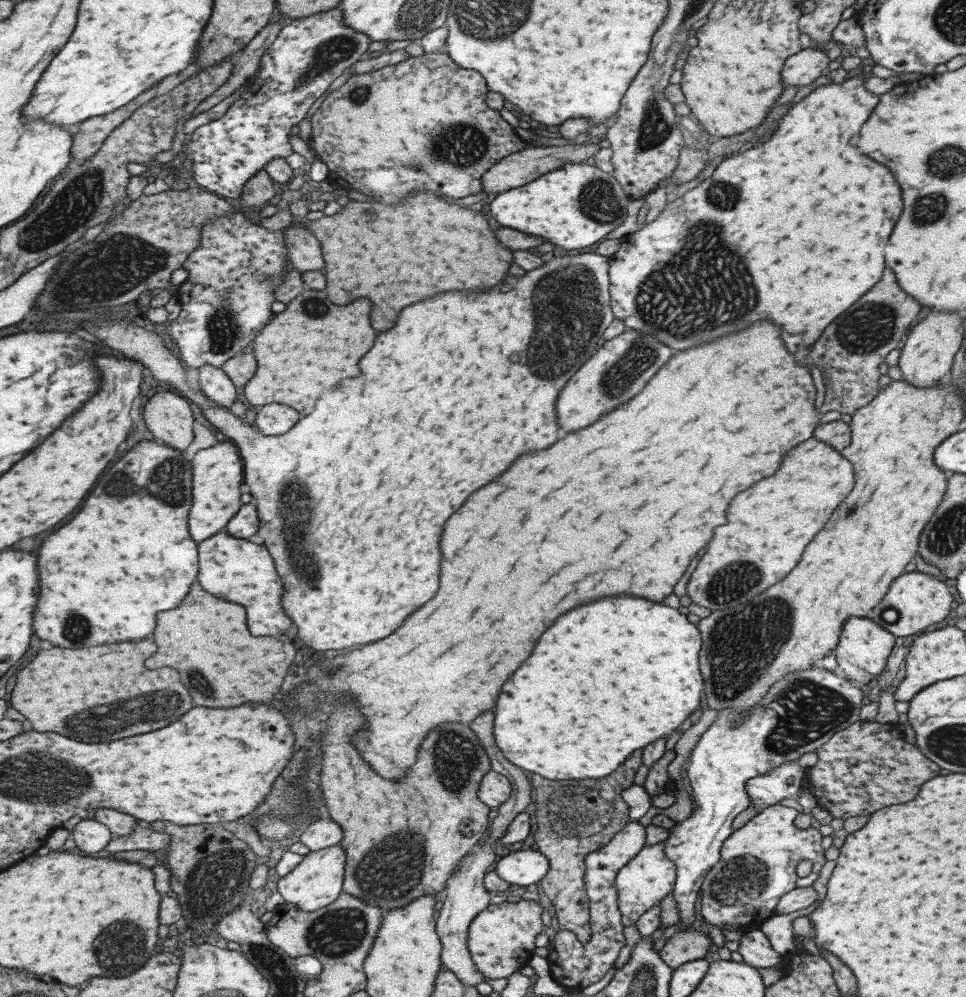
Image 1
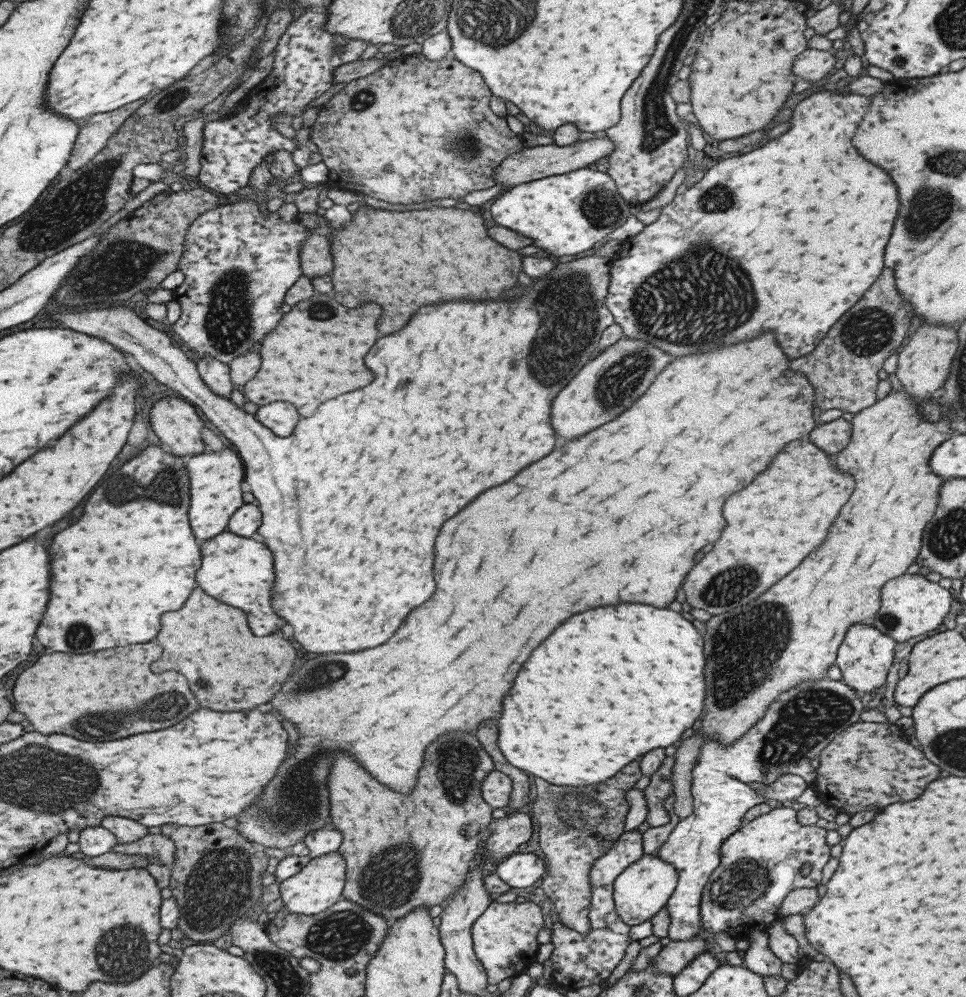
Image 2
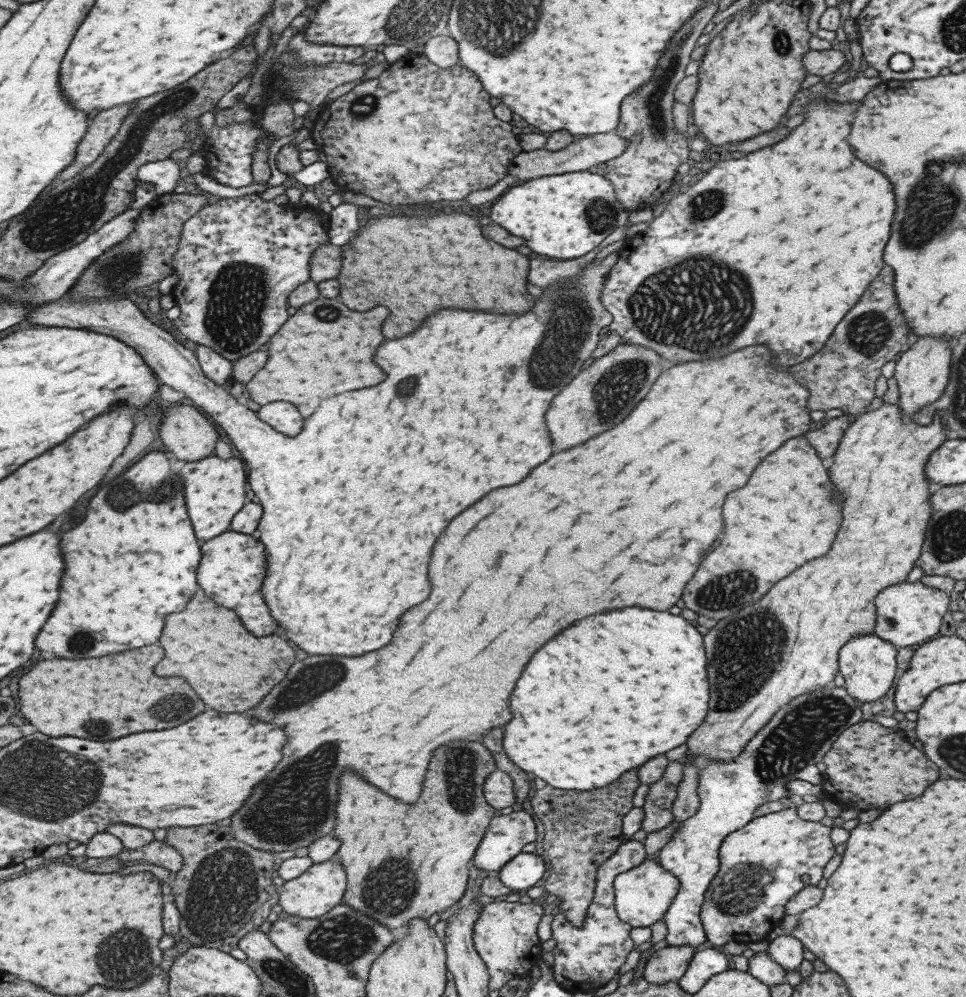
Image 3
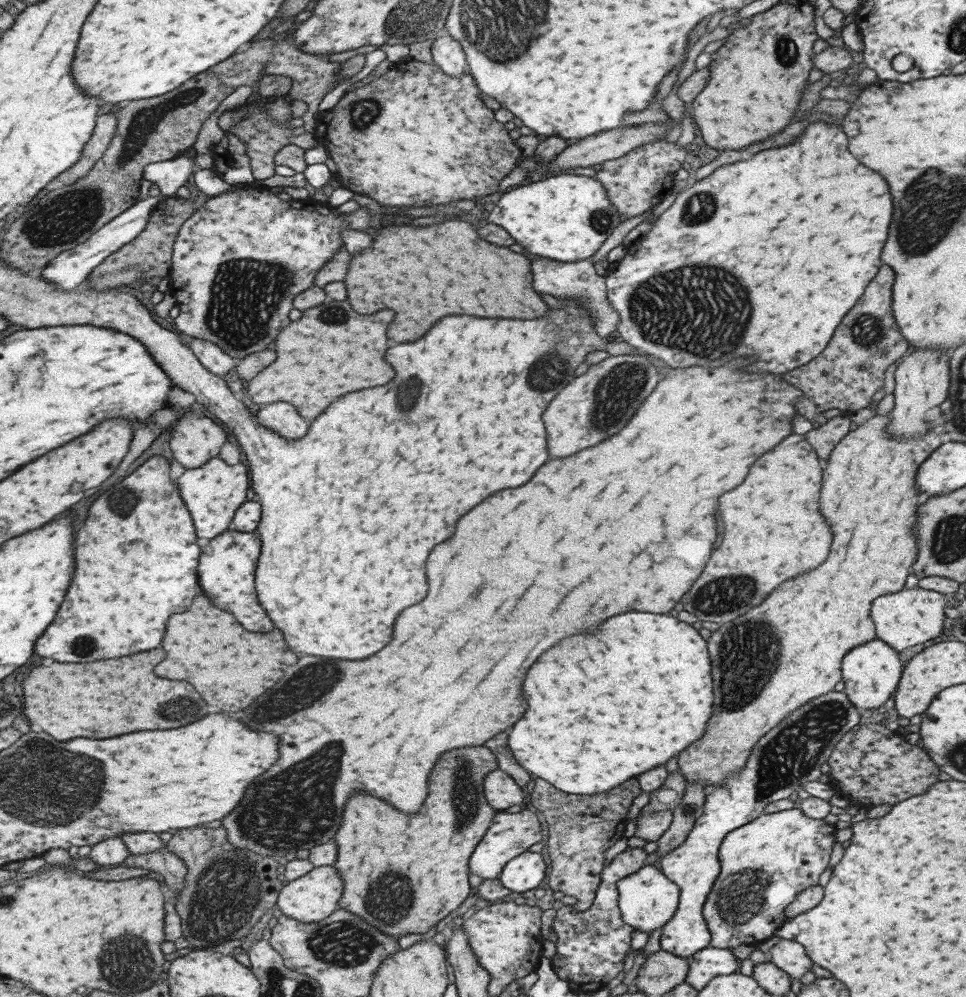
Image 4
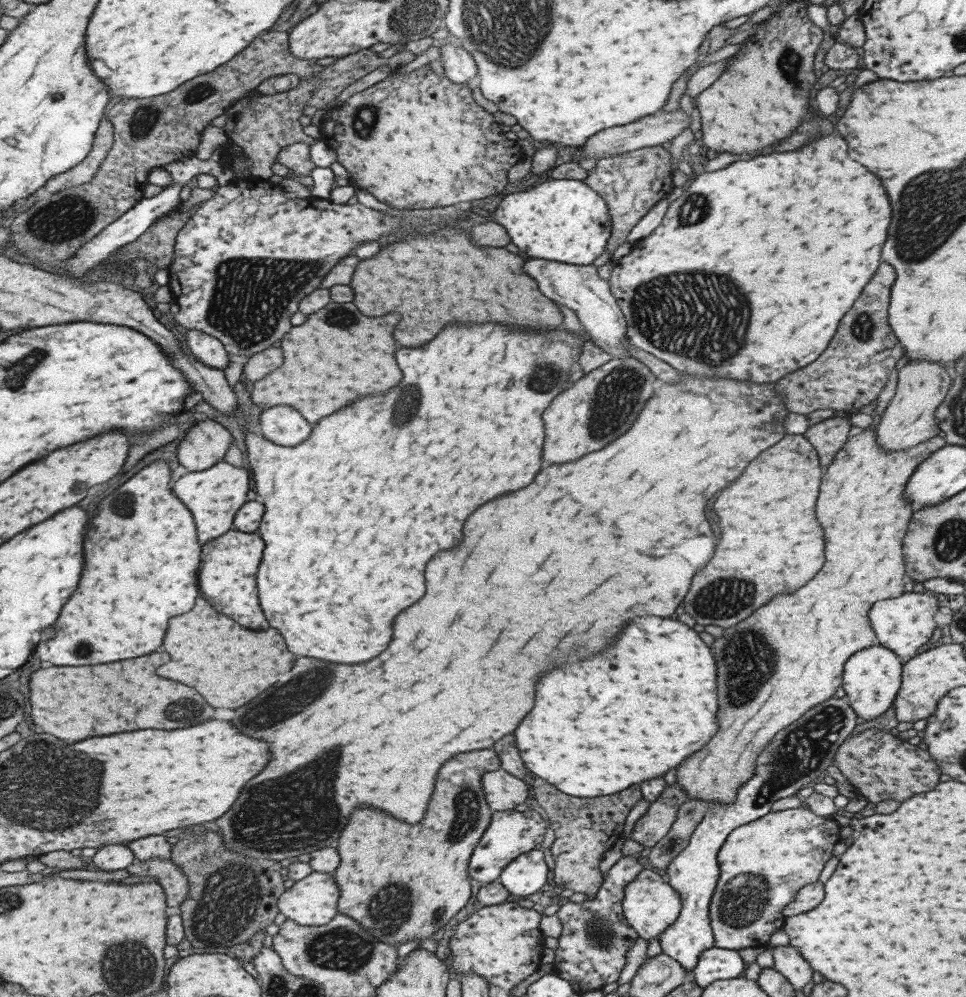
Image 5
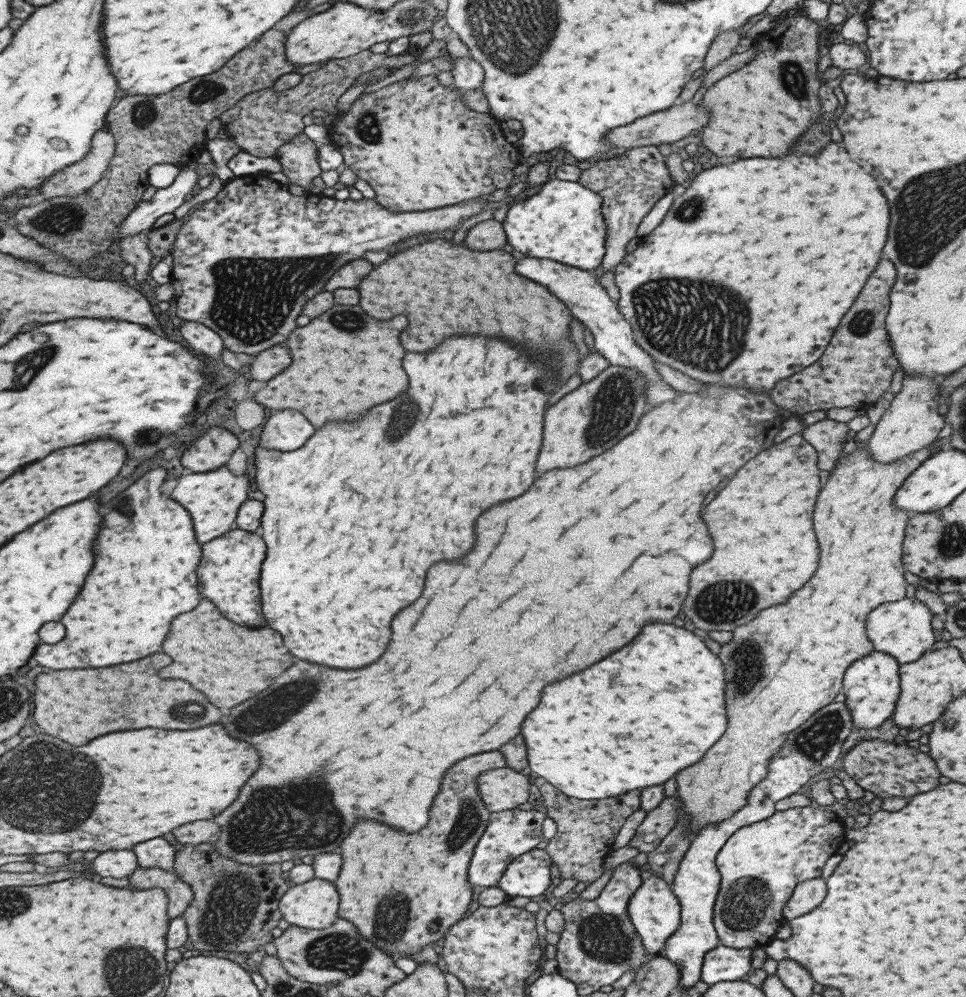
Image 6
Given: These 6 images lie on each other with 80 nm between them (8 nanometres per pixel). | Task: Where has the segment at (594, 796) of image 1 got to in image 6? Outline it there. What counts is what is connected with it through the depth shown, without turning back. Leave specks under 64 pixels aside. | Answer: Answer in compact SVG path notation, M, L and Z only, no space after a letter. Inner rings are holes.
M535 778L534 784L545 804L546 816L556 824L556 833L548 840L544 851L557 866L560 878L593 882L602 873L603 860L612 852L611 844L625 818L640 808L639 792L597 800L571 800L546 780Z

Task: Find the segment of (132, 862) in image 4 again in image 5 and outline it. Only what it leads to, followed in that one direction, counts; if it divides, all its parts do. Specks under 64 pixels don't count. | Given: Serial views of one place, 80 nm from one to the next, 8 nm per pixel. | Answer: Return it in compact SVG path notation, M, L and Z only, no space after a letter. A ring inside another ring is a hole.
M137 859L129 866L127 871L131 876L153 876L160 885L163 885L168 898L168 905L174 911L178 911L179 906L189 896L188 876L183 869L180 869L178 864L170 859Z

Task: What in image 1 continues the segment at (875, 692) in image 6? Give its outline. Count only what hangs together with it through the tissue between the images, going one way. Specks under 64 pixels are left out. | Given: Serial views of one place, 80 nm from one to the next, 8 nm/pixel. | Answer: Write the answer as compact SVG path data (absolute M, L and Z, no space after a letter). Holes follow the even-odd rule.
M848 616L838 634L836 647L832 650L838 664L838 673L853 684L863 686L883 670L891 647L894 646L894 637L867 617Z

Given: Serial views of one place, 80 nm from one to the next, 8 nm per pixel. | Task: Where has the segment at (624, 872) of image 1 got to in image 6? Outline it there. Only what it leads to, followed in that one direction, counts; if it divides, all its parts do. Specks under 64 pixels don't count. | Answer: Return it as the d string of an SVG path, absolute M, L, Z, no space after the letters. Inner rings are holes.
M651 870L640 874L641 884L629 897L627 914L634 929L642 940L642 946L647 953L656 956L661 953L665 939L678 927L680 919L680 904L677 897L671 892L668 885L661 877Z

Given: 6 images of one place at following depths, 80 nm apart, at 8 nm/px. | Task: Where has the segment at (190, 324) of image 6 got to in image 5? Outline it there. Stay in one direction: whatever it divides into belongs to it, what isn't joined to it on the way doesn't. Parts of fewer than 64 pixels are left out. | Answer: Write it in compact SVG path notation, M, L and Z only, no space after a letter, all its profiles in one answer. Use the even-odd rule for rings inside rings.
M187 330L186 343L192 354L208 367L225 370L231 362L231 353L226 351L225 345L202 330Z

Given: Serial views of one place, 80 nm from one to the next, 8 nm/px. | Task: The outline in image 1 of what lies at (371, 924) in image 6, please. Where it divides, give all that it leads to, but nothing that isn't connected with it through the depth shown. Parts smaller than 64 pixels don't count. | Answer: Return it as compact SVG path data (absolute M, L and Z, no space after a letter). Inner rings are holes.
M351 700L331 706L331 712L327 712L325 720L325 732L321 732L323 738L319 740L319 750L323 752L323 768L319 768L319 780L323 780L323 792L327 792L327 814L343 830L342 839L338 842L345 853L342 892L385 912L402 907L417 899L417 896L433 895L444 889L446 880L458 862L483 836L488 827L487 814L491 808L477 798L476 792L481 777L490 770L490 763L475 734L465 724L441 724L423 738L415 764L407 768L403 778L397 782L383 780L371 772L371 768L349 742L359 728L365 728L365 722ZM393 810L397 818L393 818ZM369 856L371 866L359 866Z

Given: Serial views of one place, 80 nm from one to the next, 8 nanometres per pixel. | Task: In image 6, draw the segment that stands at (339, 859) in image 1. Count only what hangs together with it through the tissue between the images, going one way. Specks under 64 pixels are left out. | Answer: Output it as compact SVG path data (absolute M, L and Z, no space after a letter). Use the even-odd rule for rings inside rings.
M313 877L289 886L278 902L278 909L290 925L321 930L338 919L338 901L334 883Z

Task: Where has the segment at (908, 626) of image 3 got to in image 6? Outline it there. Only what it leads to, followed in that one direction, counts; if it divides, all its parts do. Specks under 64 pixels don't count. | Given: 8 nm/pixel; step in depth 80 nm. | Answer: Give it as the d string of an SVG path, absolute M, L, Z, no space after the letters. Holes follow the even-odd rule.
M903 597L893 602L878 604L872 608L866 616L866 633L872 642L875 651L883 651L896 660L897 664L907 664L908 662L917 660L927 650L933 650L931 645L933 642L933 632L930 626L932 613L927 609L923 602L915 597Z

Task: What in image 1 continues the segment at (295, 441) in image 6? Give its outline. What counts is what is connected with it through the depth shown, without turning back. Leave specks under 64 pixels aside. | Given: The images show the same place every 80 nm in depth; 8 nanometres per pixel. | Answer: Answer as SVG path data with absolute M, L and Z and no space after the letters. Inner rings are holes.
M266 404L257 409L255 424L267 436L283 435L293 428L299 414L283 404Z

